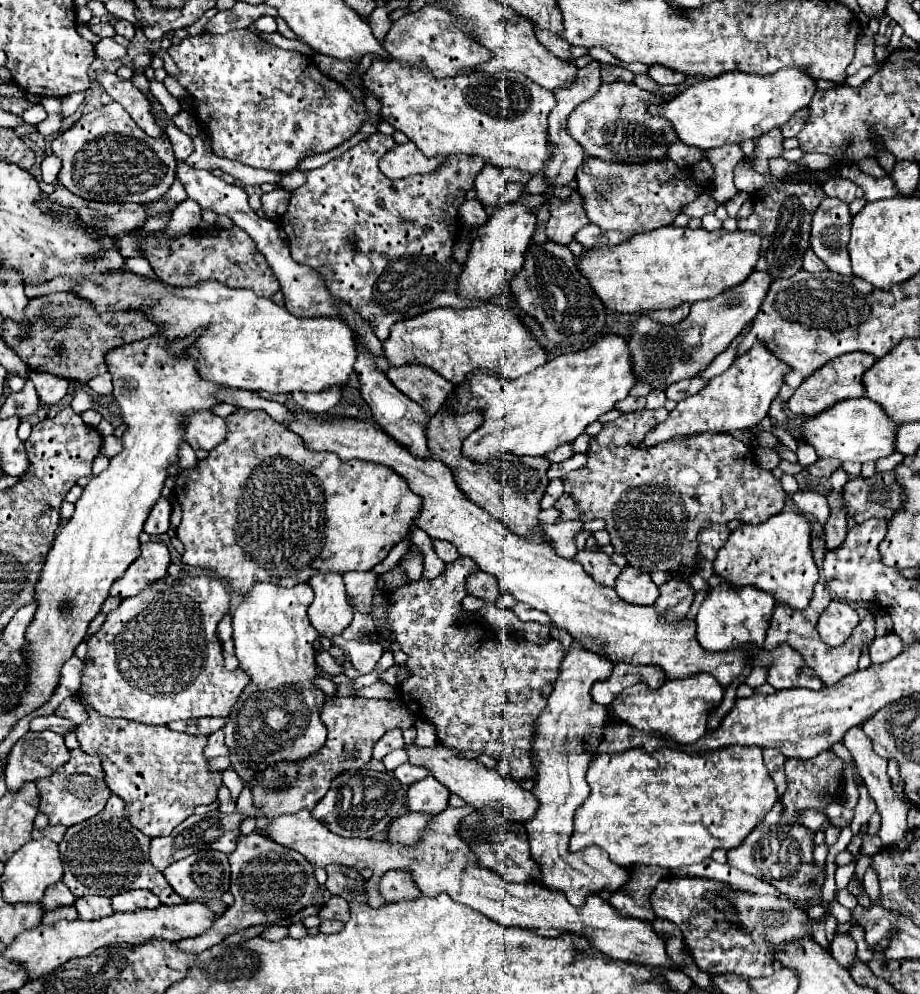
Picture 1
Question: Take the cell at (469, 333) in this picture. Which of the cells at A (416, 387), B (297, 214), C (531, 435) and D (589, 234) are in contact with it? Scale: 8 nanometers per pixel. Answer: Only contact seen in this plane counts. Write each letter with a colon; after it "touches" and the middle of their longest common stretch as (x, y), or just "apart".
A: touches (428, 366)
B: touches (434, 309)
C: touches (500, 373)
D: apart

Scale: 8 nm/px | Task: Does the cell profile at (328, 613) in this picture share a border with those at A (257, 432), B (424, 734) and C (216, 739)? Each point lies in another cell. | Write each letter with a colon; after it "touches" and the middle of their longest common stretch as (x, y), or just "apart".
A: touches (325, 571)
B: apart
C: apart

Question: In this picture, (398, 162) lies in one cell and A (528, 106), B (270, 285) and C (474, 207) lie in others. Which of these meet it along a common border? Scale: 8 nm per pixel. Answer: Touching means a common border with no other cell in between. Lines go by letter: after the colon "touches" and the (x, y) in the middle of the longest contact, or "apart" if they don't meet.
A: touches (424, 153)
B: apart
C: apart

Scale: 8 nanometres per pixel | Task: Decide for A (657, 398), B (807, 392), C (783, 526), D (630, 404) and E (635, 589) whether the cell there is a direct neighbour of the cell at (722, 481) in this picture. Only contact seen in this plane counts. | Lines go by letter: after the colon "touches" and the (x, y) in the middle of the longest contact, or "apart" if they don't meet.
A: touches (654, 409)
B: apart
C: touches (766, 519)
D: touches (634, 410)
E: touches (639, 568)

